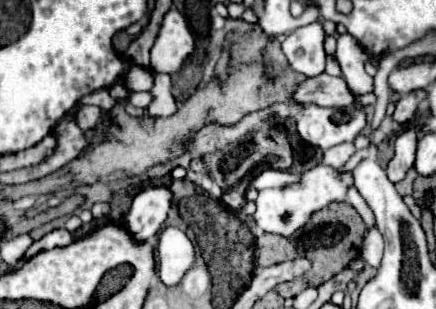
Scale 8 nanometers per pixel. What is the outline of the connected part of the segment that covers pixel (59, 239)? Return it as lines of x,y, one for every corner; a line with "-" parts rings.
55,229
55,231
51,231
51,233
47,233
43,239
35,241
35,243
27,249
27,253
23,255
23,259
31,259
33,255
37,255
37,253
41,253
41,251
47,251
47,249
67,247
67,245
71,245
73,241
75,241
75,239
73,239
73,235
71,235
67,229

